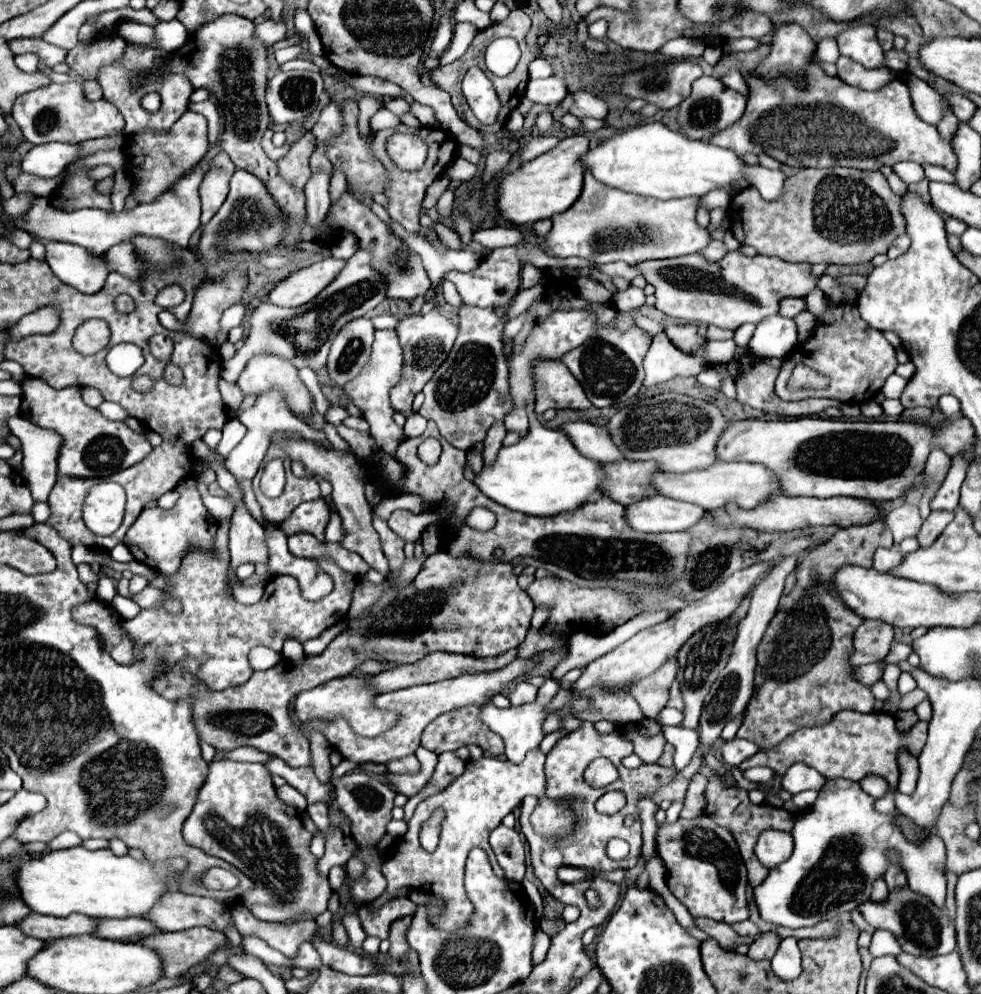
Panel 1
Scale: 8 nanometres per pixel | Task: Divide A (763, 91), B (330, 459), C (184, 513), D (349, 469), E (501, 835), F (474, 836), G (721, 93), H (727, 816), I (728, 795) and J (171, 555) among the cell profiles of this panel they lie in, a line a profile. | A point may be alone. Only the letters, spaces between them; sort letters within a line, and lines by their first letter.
A
B D
C J
E
F
G
H I

